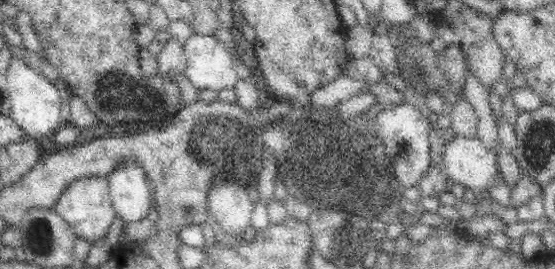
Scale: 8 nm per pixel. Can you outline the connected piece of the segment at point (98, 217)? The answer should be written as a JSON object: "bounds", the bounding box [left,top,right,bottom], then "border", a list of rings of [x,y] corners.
{"bounds":[54,177,116,243],"border":[[[106,177],[81,178],[70,183],[62,191],[54,209],[70,225],[78,239],[84,239],[90,243],[104,238],[116,216],[114,205],[109,197]]]}

